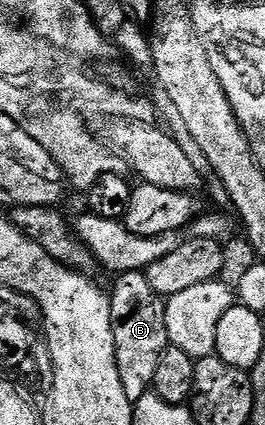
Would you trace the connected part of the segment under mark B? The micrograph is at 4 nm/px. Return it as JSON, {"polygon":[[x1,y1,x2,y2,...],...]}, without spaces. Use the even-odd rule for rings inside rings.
{"polygon":[[124,271,117,276,114,291,109,292,110,316,114,326,116,369,120,369,120,385,131,401,151,394,156,377,156,365,160,365,160,353,170,346,168,325,164,325,166,300,148,285,145,271]]}

